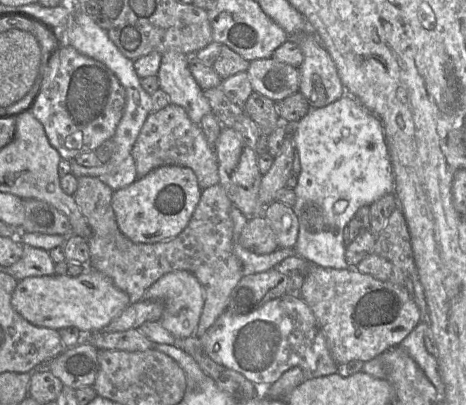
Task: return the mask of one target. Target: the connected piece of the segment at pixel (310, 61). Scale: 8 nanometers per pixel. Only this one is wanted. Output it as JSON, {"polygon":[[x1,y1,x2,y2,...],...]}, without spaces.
{"polygon":[[315,34,296,36,304,60,299,67,300,89,311,108,323,108,344,96,344,85,333,58]]}

